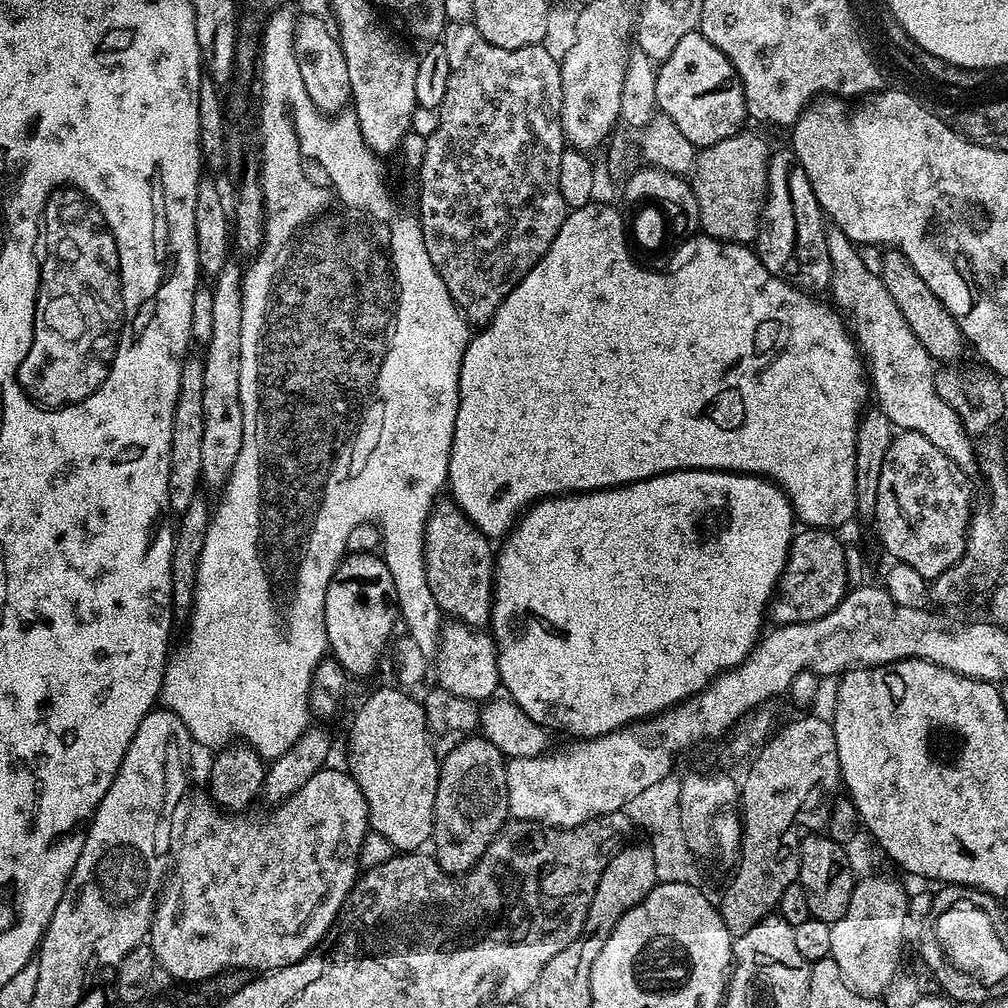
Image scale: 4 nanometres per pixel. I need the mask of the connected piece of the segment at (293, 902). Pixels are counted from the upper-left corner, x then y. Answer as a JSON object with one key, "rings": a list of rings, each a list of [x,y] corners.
{"rings":[[[325,766],[291,796],[283,804],[277,804],[271,809],[269,816],[248,816],[249,814],[229,814],[213,804],[211,799],[203,798],[188,812],[188,821],[184,824],[184,833],[179,833],[178,847],[174,852],[174,863],[167,873],[164,887],[160,889],[160,898],[156,902],[156,912],[152,916],[152,926],[148,930],[147,943],[151,945],[159,971],[169,972],[176,980],[195,982],[205,980],[224,972],[227,968],[246,968],[256,974],[273,972],[276,968],[285,968],[301,960],[306,954],[324,939],[325,934],[336,923],[337,916],[344,910],[348,895],[357,882],[361,871],[360,850],[362,838],[370,831],[368,823],[368,807],[366,798],[347,771]]]}

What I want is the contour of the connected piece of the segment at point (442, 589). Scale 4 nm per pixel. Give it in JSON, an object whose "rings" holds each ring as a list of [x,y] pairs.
{"rings":[[[440,500],[433,505],[424,531],[426,582],[441,613],[475,630],[491,621],[495,555],[490,544],[489,537],[481,534],[453,501]]]}

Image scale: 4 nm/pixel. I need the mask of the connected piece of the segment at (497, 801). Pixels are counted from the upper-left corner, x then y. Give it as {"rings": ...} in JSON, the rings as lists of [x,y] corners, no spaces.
{"rings":[[[483,736],[468,737],[441,759],[430,842],[432,846],[436,846],[434,859],[442,871],[463,874],[470,871],[483,856],[489,855],[490,847],[501,833],[506,818],[509,819],[510,816],[506,768],[506,757]]]}

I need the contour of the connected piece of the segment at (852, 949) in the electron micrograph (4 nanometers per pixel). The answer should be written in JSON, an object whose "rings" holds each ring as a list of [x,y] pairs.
{"rings":[[[868,874],[850,894],[846,914],[834,922],[830,930],[832,960],[838,962],[842,978],[858,994],[883,997],[896,976],[900,951],[904,948],[904,923],[909,923],[909,893],[888,876]]]}

